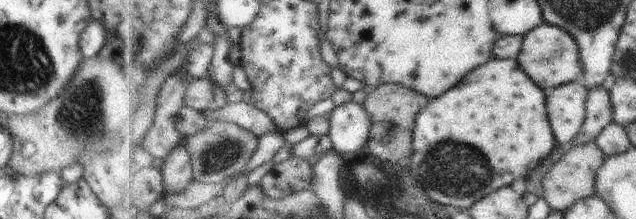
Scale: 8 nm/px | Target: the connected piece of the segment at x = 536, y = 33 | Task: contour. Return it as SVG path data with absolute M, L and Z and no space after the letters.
M547 21L526 36L519 62L526 70L526 73L538 85L543 86L544 91L549 96L559 87L568 85L568 83L572 83L573 81L581 80L584 73L579 45L575 37L572 37L572 34L568 33L568 30L563 27L550 24Z

